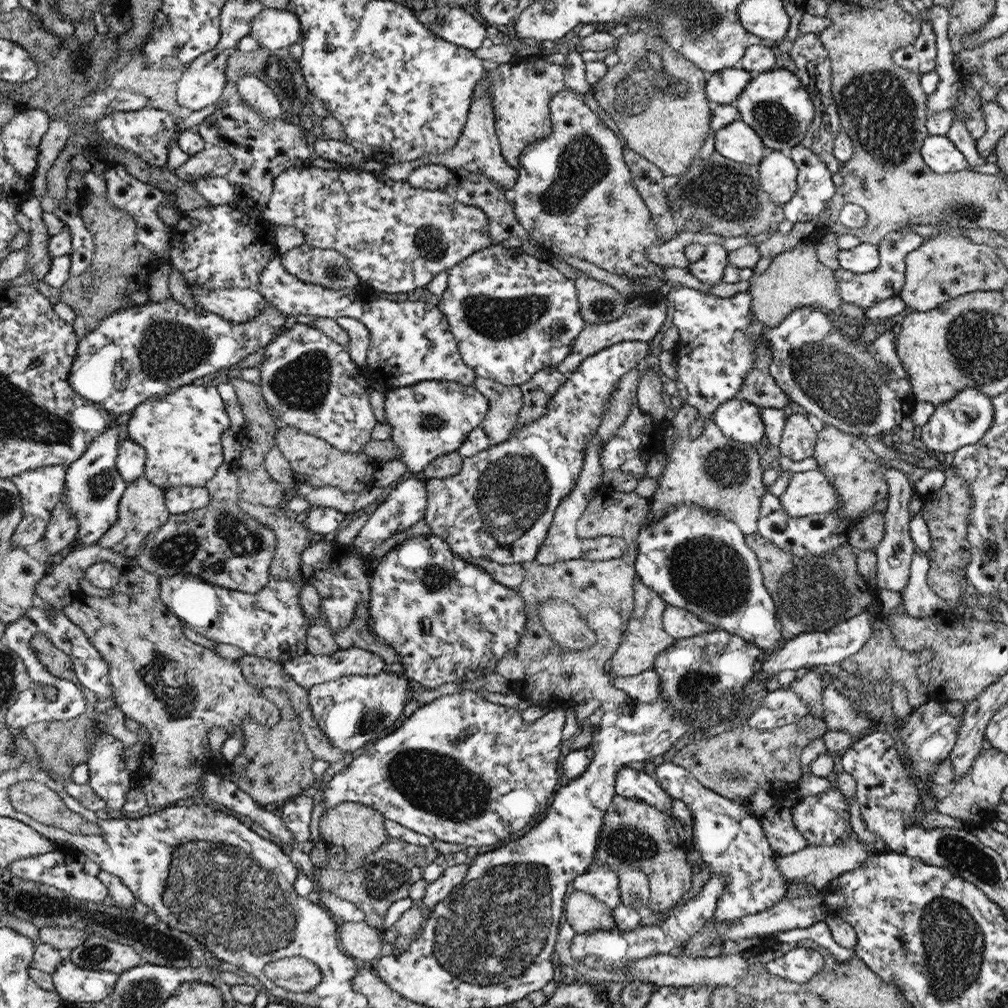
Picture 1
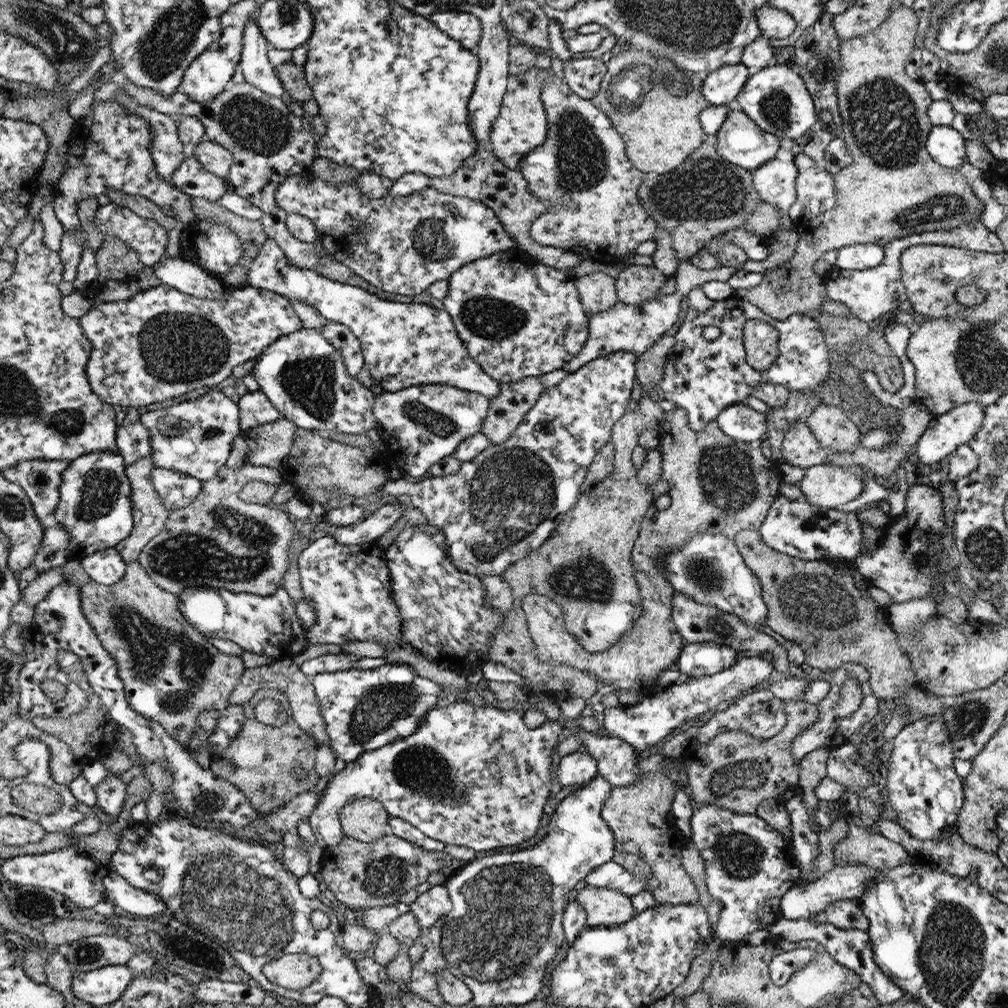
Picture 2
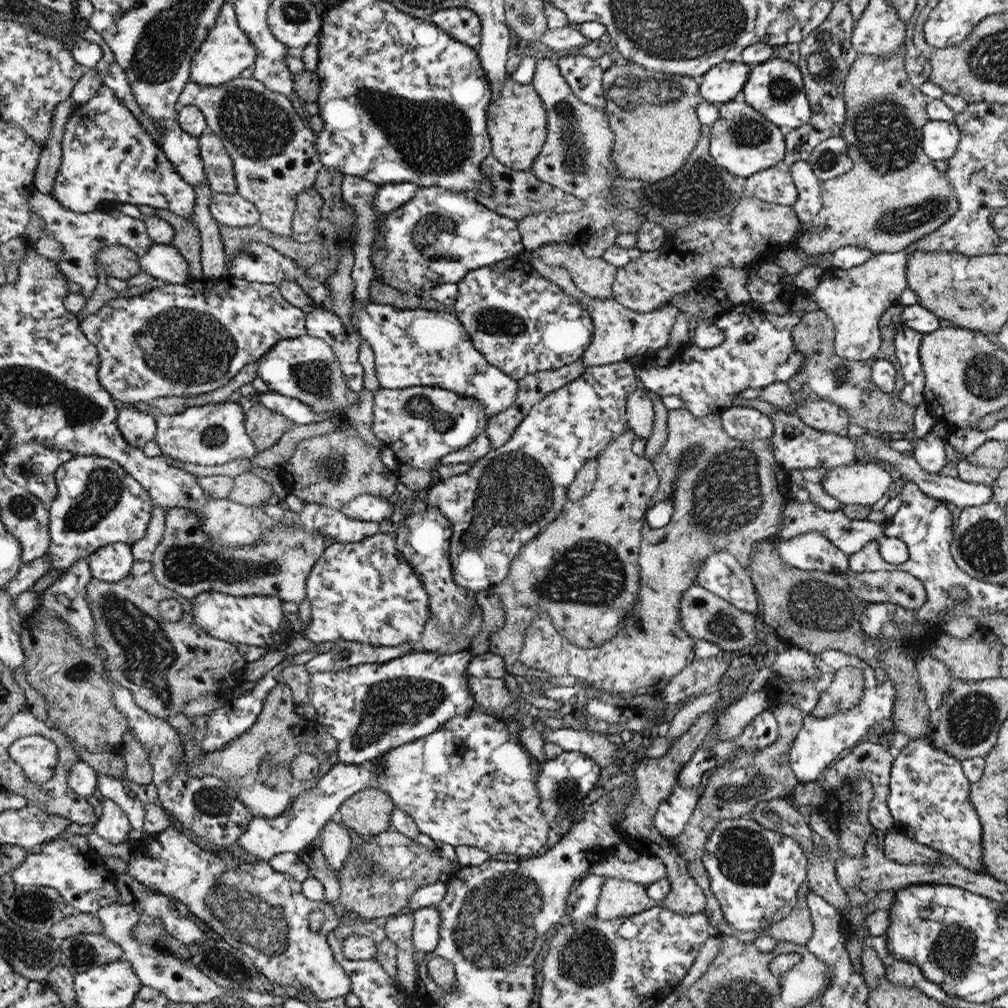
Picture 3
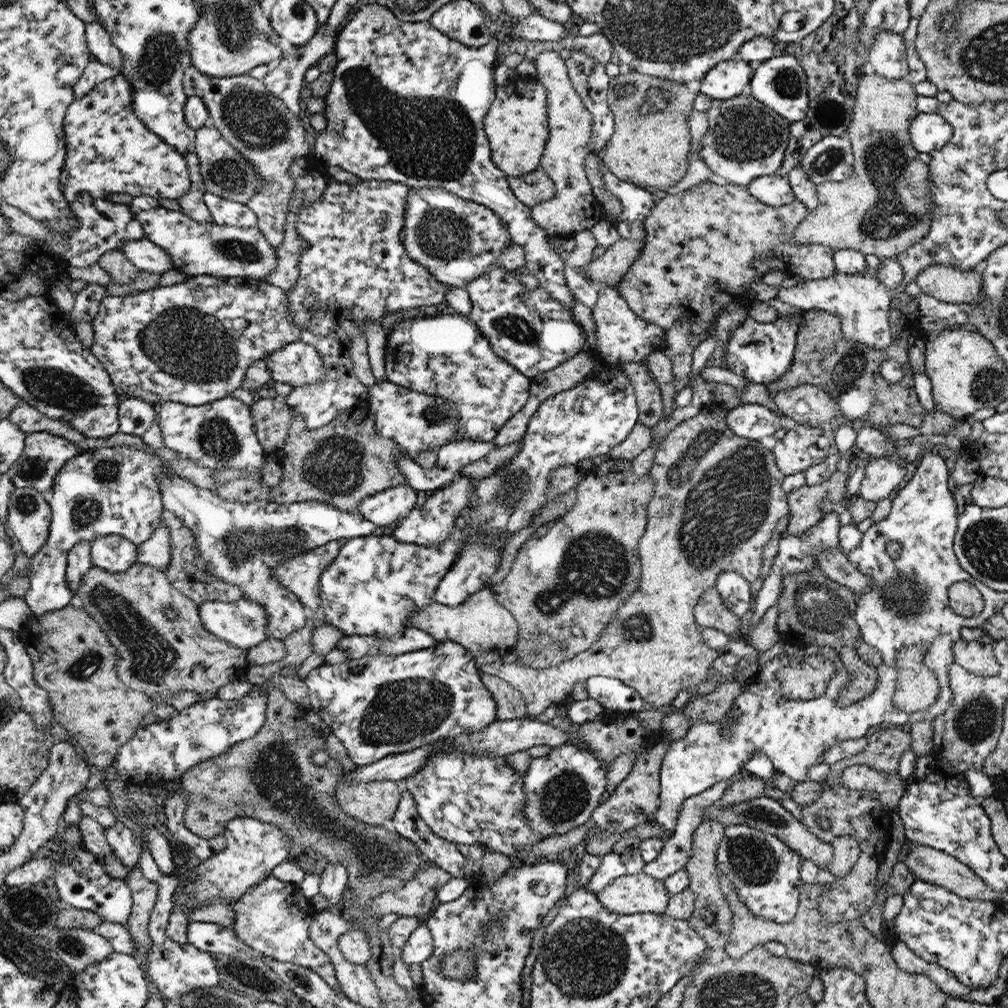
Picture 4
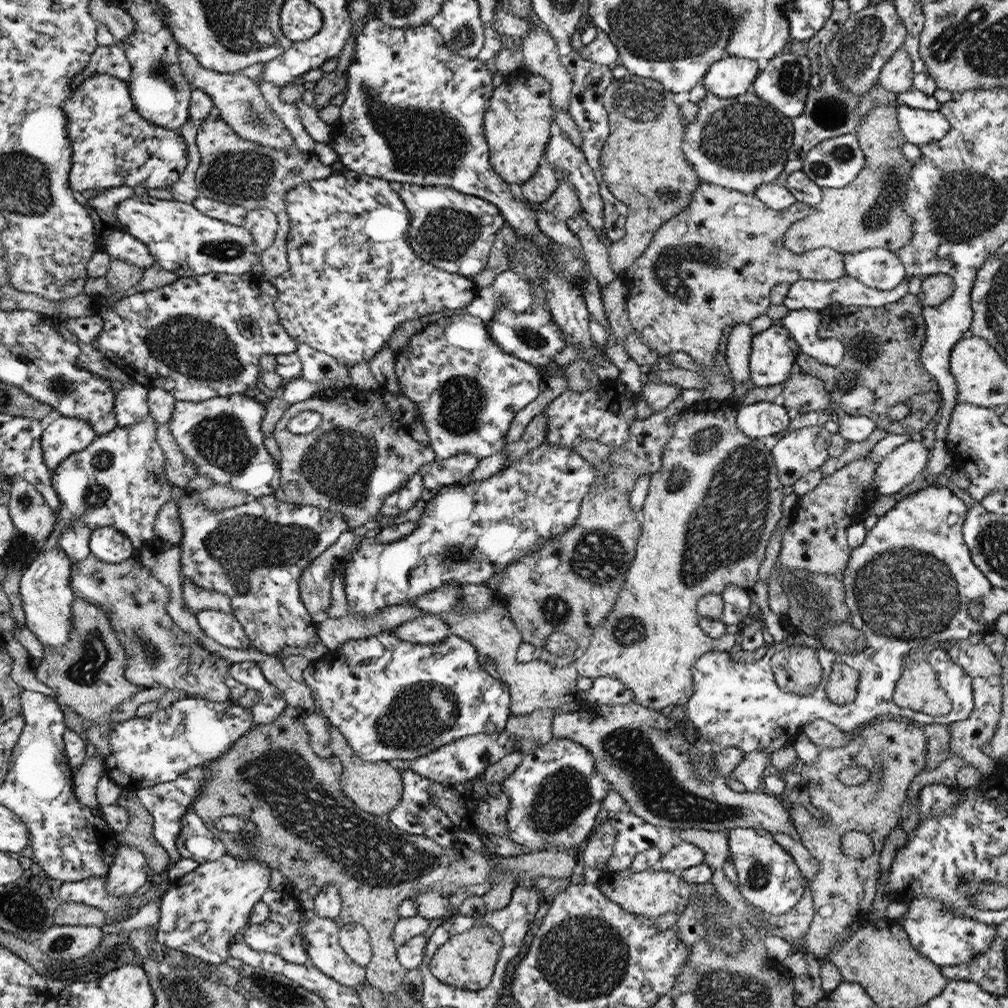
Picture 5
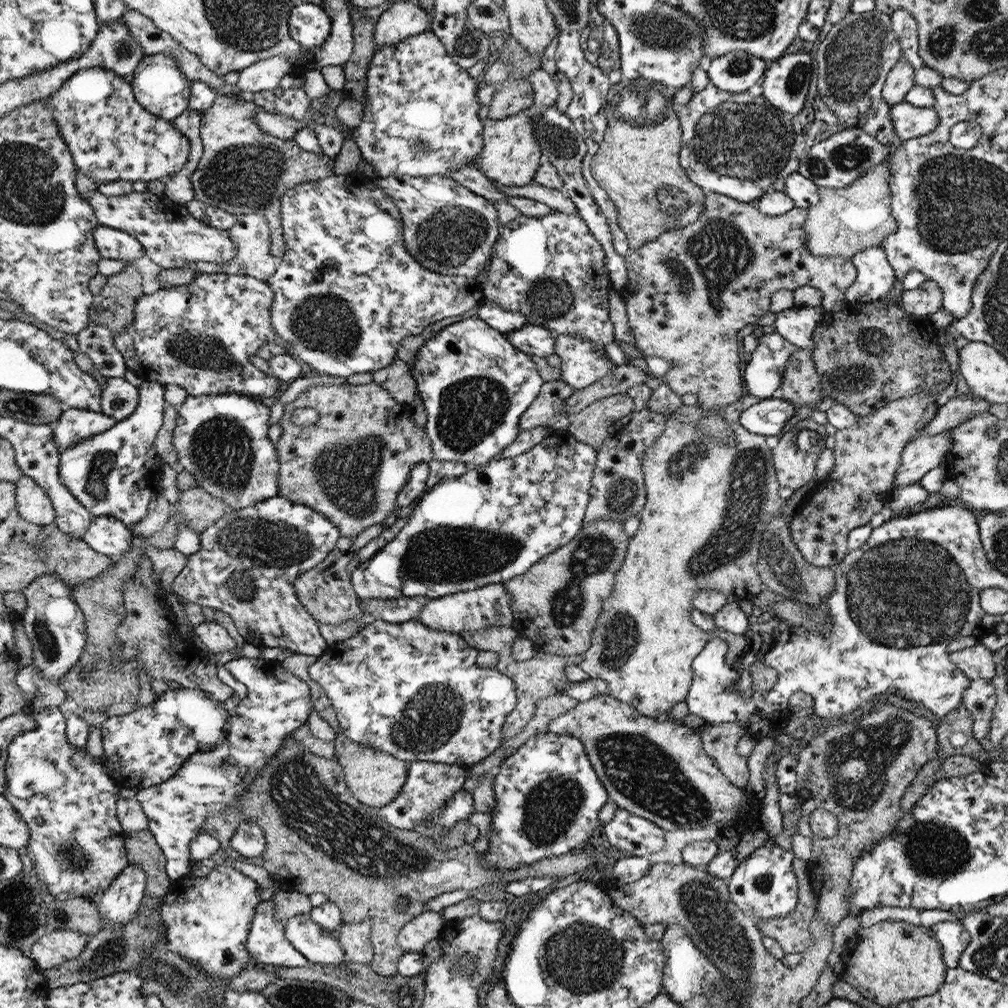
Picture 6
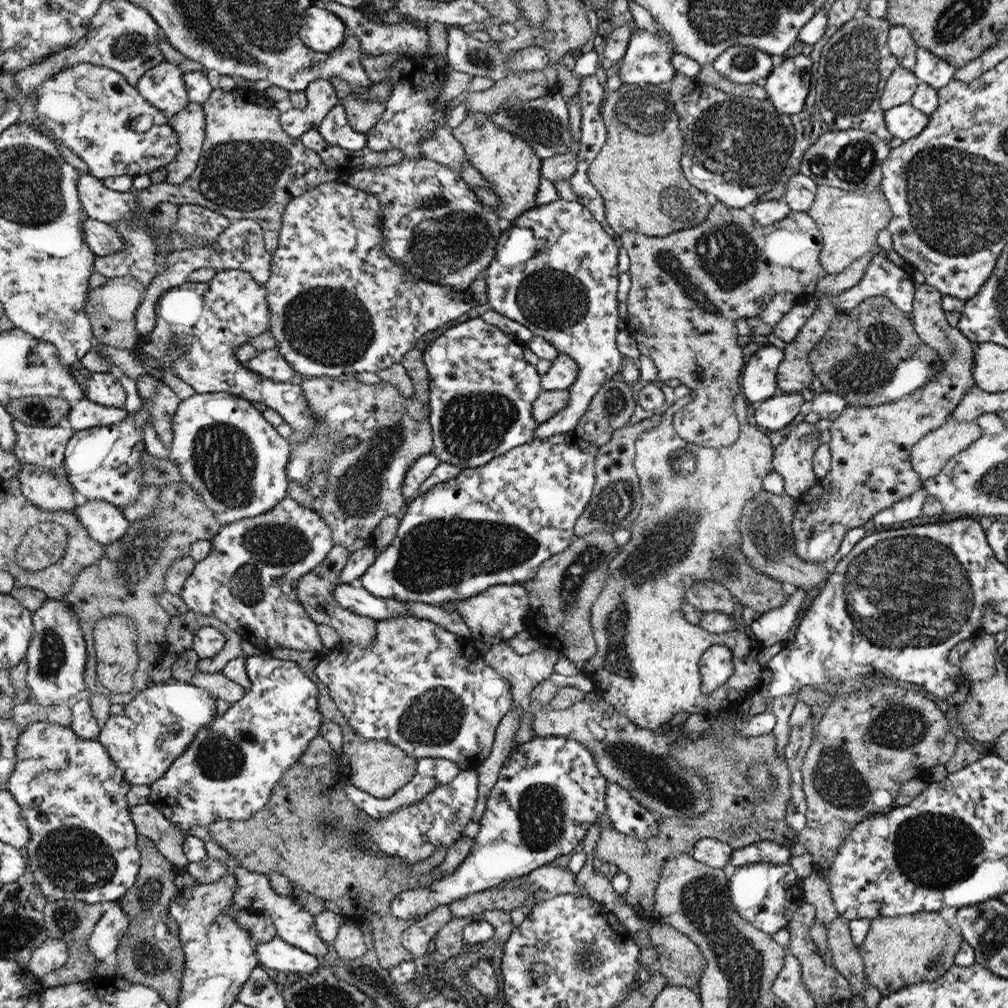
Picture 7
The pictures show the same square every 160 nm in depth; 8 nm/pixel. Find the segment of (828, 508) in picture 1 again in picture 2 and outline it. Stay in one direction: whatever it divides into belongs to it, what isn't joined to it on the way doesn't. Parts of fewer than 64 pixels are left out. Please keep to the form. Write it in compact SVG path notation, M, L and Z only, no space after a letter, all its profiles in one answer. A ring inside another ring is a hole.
M823 465L808 467L797 484L807 502L834 509L856 499L865 486L862 477Z

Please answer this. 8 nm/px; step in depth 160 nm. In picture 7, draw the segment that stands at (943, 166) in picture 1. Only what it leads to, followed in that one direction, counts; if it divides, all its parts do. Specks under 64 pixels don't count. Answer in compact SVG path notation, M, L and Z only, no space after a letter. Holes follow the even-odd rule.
M910 103L886 111L887 130L903 142L921 134L928 123L929 116Z

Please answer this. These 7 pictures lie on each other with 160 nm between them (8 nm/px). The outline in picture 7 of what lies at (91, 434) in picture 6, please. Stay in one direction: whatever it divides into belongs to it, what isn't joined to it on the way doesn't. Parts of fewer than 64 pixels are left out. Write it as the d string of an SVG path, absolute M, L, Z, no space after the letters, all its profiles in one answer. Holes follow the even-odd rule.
M86 398L74 403L69 420L71 426L76 431L80 431L98 426L115 425L128 416L129 413L125 409L108 407Z

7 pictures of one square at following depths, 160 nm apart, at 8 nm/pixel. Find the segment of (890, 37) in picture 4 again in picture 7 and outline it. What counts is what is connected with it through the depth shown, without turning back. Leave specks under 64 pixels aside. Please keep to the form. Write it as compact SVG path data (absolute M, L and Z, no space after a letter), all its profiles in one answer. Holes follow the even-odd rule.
M898 67L887 78L886 88L883 90L882 107L885 111L895 106L910 102L917 89L918 79L912 70Z

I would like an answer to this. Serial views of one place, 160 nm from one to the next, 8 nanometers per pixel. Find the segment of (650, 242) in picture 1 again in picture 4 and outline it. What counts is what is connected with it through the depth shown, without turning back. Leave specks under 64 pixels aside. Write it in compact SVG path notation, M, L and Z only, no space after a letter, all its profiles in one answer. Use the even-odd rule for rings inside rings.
M544 50L536 61L537 81L547 87L547 107L550 115L550 141L543 153L541 169L554 181L556 194L552 200L532 207L531 217L550 234L574 237L581 230L590 230L600 221L593 188L585 171L586 157L595 150L592 130L595 119L576 93L564 60L556 51Z

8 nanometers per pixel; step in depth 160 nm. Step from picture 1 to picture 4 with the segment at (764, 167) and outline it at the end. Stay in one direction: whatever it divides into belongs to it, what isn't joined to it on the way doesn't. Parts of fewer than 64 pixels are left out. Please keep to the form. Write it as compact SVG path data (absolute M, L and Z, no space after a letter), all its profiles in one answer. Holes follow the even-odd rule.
M778 175L758 177L746 186L752 195L768 206L782 206L795 201L789 181Z

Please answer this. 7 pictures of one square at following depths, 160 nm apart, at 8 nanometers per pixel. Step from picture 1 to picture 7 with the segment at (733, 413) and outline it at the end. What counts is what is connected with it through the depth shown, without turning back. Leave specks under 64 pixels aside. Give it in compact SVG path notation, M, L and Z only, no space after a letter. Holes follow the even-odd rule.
M784 393L784 396L774 396L754 405L752 421L762 429L768 429L773 434L788 426L794 416L800 412L804 398L798 393Z

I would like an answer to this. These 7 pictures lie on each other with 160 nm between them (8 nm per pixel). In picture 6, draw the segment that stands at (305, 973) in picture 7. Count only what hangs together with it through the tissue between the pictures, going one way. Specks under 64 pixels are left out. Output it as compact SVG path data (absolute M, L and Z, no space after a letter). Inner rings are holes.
M263 901L255 910L254 923L247 938L247 950L253 962L262 963L267 969L307 966L307 960L286 937L286 920L275 918L275 902Z

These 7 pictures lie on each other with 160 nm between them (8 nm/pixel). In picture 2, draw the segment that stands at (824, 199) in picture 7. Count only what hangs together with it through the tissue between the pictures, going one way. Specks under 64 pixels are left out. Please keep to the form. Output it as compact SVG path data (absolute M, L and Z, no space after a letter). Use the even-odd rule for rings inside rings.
M895 6L887 19L877 28L842 40L839 55L842 62L837 90L839 110L843 117L843 139L850 148L854 161L833 175L837 205L809 223L809 229L801 231L794 254L774 268L767 268L759 285L746 290L737 290L736 296L748 302L755 303L764 314L783 321L794 313L816 315L817 308L827 300L827 286L821 275L813 270L814 263L828 250L838 250L850 245L872 243L885 247L896 238L911 234L928 233L938 230L950 230L983 214L981 200L974 188L968 183L958 169L946 168L931 157L927 151L927 139L931 135L929 111L934 100L927 87L904 72L904 62L908 54L914 50L914 38L918 30L918 18L912 7ZM778 290L782 292L798 292L792 296L798 298L778 298Z

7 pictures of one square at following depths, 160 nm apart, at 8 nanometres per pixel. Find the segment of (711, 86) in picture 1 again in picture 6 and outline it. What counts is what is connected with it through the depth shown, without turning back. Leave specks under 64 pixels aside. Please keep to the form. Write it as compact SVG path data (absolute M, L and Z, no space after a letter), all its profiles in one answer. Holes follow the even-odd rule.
M732 51L712 59L707 75L720 90L740 94L759 84L766 72L764 59L746 51Z

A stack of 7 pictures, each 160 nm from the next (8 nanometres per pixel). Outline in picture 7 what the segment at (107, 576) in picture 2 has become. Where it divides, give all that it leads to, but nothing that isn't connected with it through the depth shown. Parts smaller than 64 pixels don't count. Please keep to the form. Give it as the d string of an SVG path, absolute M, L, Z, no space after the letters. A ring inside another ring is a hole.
M83 500L77 514L91 535L105 546L120 540L127 533L130 523L123 515L123 509L107 500Z

